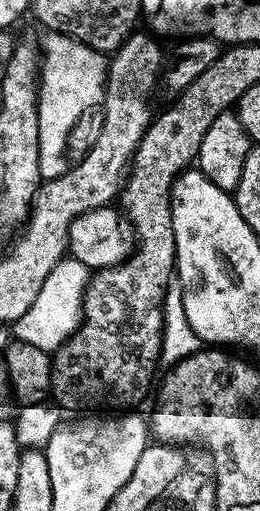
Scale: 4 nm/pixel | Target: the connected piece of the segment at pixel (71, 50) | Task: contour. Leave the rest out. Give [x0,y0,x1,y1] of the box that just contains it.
[38,32,108,181]

